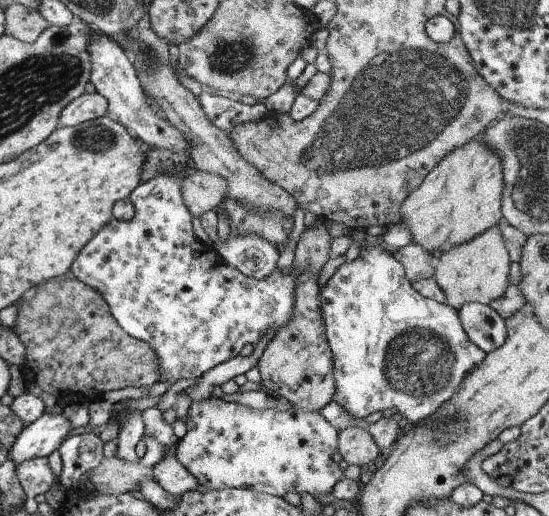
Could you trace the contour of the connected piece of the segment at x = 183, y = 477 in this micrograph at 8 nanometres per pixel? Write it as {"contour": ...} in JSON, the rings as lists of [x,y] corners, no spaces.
{"contour":[[[175,446],[167,448],[168,454],[164,460],[152,468],[154,482],[174,497],[197,489],[199,486],[197,480],[191,477],[191,474],[188,474],[185,468],[182,468],[182,465],[174,458]]]}

